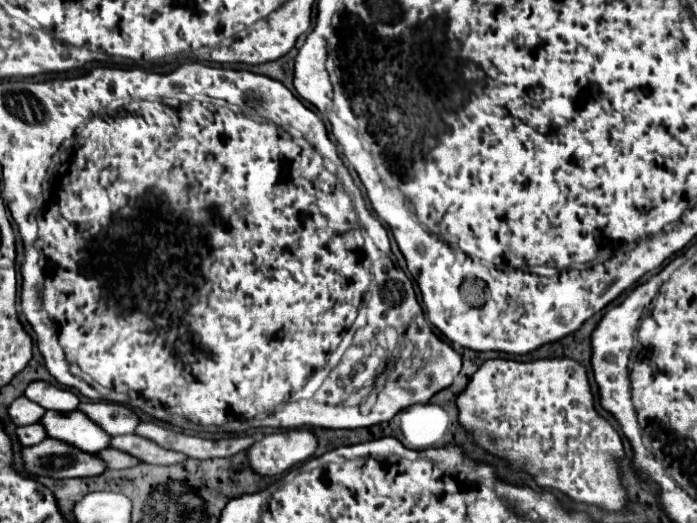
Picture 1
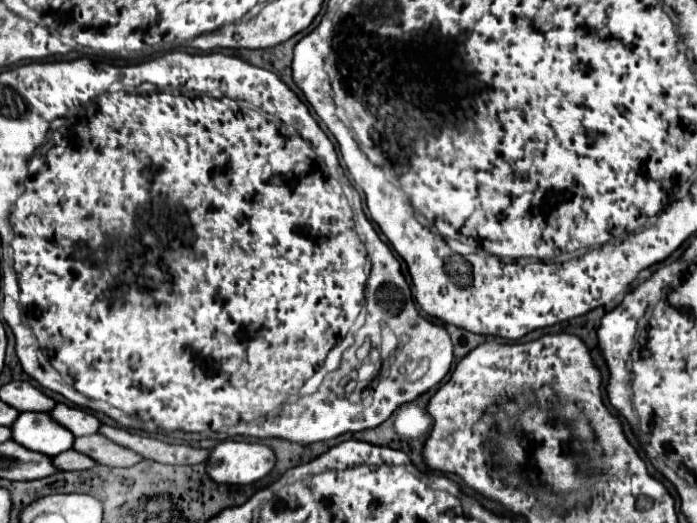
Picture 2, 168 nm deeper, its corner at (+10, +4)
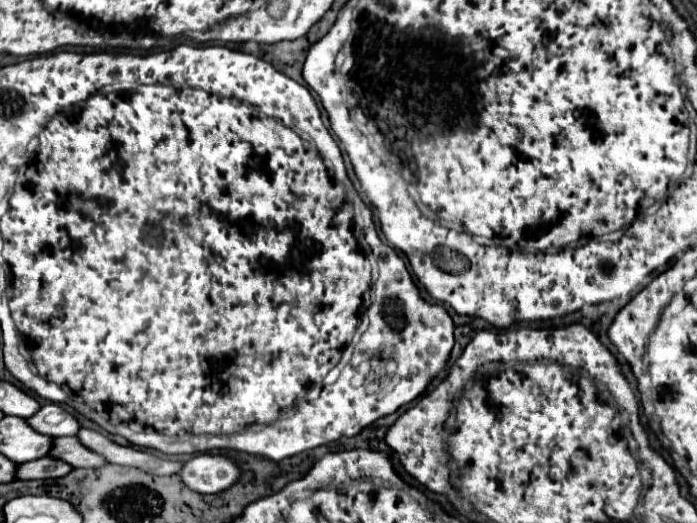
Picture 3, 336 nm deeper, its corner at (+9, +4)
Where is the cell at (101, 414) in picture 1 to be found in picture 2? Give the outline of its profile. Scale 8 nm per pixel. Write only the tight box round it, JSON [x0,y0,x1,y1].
[50,404,100,436]

